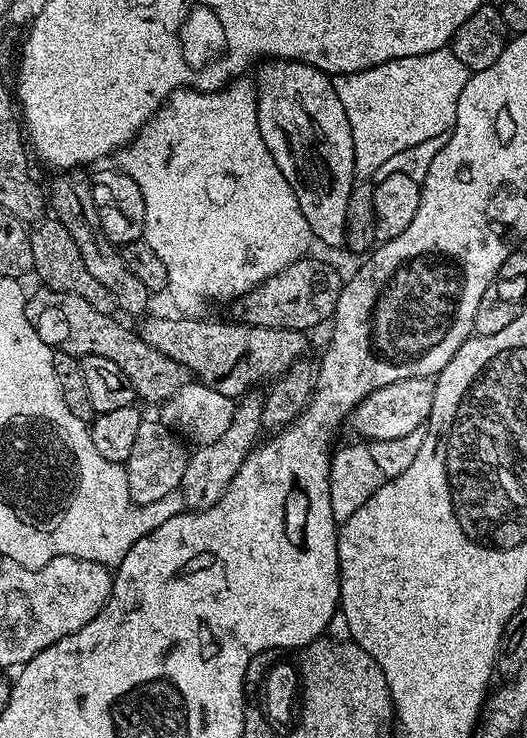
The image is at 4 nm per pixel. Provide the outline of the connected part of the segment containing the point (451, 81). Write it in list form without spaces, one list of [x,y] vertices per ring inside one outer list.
[[[447,47],[434,50],[430,54],[418,54],[414,58],[398,58],[382,62],[382,66],[335,77],[332,85],[338,94],[338,102],[342,102],[342,110],[346,110],[346,118],[350,122],[350,134],[354,138],[355,175],[360,178],[375,177],[381,171],[379,168],[383,164],[390,163],[407,148],[416,148],[427,140],[439,141],[445,134],[451,133],[458,114],[458,98],[469,75],[468,68],[462,66],[462,62],[458,62],[458,58],[452,53],[451,47]]]

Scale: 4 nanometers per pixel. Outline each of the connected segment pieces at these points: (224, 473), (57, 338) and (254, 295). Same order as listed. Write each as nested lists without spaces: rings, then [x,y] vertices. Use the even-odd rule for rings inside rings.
[[[256,390],[239,397],[238,403],[232,409],[232,421],[226,434],[222,434],[218,442],[199,445],[196,452],[189,455],[186,474],[182,474],[179,486],[179,492],[189,509],[209,508],[218,502],[218,498],[222,498],[226,486],[230,486],[234,474],[238,474],[242,462],[257,443],[256,435],[262,432],[263,405],[261,393]]]
[[[41,287],[39,291],[27,297],[24,309],[30,326],[34,326],[38,338],[42,338],[42,342],[46,342],[49,348],[77,358],[110,358],[110,362],[114,362],[114,366],[118,366],[118,370],[126,374],[137,397],[153,406],[163,404],[183,384],[189,383],[190,374],[185,368],[166,354],[154,350],[154,346],[150,346],[140,337],[139,331],[132,329],[131,332],[126,325],[119,324],[115,315],[107,316],[94,310],[90,302],[74,294],[55,292],[54,289],[45,287]]]
[[[305,258],[278,270],[266,278],[254,290],[243,293],[240,312],[243,323],[267,328],[285,328],[307,333],[308,328],[316,328],[320,323],[331,321],[336,315],[338,298],[342,287],[339,276],[324,260]]]

